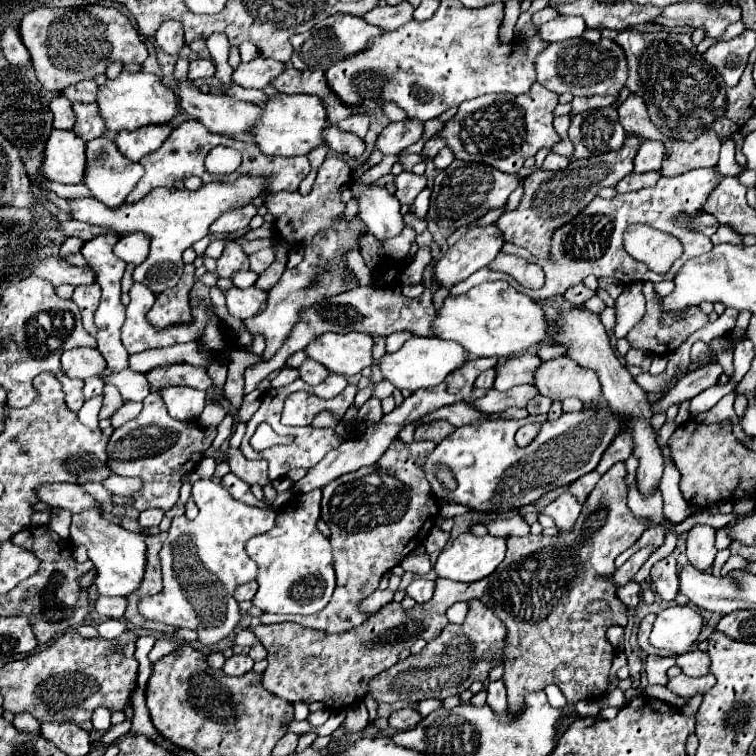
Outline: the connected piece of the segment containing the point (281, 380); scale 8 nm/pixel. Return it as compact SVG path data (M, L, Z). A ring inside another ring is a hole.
M281 369L279 375L271 381L271 387L283 387L283 385L289 385L291 381L299 379L299 373L297 369Z

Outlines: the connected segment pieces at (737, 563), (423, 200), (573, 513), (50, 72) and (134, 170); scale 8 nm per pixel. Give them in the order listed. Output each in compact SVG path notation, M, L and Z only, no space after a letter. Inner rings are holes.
M733 555L733 557L729 557L729 559L727 559L727 563L723 565L721 575L723 575L723 577L729 577L733 571L745 571L745 569L747 569L747 565L749 565L749 561L747 561L747 559Z
M423 189L423 191L417 195L417 199L415 199L415 215L417 215L417 217L425 217L425 215L427 215L429 195L431 195L429 189Z
M567 491L559 499L555 499L551 505L547 505L543 509L545 515L553 517L559 531L571 531L577 517L579 517L579 511L581 511L581 505L577 503L575 497L567 495Z
M85 5L85 7L37 7L21 19L19 35L23 45L31 53L31 63L41 85L59 93L71 83L81 79L93 79L105 73L113 61L143 63L147 59L147 47L131 21L117 9ZM79 47L83 47L79 51Z
M97 137L87 143L87 165L85 165L85 175L83 175L83 185L91 191L95 199L101 203L107 203L109 207L119 207L125 197L131 193L131 189L137 185L137 181L143 177L143 167L141 163L135 163L127 159L125 155L119 155L119 149L113 139L107 137Z

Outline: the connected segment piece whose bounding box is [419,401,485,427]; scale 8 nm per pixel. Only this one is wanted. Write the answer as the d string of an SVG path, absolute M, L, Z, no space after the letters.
M453 403L453 405L445 405L445 407L439 407L437 411L431 411L427 415L423 415L419 419L419 423L431 423L431 421L449 421L451 425L455 427L463 427L467 423L473 423L473 421L483 421L483 413L477 411L471 403Z

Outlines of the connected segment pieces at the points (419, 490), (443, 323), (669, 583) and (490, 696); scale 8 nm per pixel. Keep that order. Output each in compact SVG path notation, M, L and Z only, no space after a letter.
M395 439L391 447L383 453L383 457L373 467L363 467L359 471L347 473L335 481L331 481L323 489L321 499L321 519L329 525L331 535L331 547L333 547L333 561L335 561L335 575L337 575L337 587L335 595L331 597L331 603L319 613L319 615L273 615L273 613L261 613L261 623L281 623L281 621L293 621L303 627L321 629L327 633L341 633L347 629L353 629L367 621L371 613L361 611L359 603L367 599L373 591L377 591L379 581L383 573L399 565L411 551L423 545L427 533L433 529L435 519L439 515L439 503L431 495L431 487L425 481L425 473L421 469L421 463L425 455L429 455L435 449L433 441L411 441L403 443L401 439Z
M507 281L481 283L463 295L449 295L431 321L433 335L455 341L465 347L471 359L477 357L511 357L527 351L531 345L547 339L549 325L541 307L527 295L515 291Z
M665 557L661 561L657 561L651 569L651 581L655 585L657 595L663 601L675 601L677 593L679 593L679 577L677 577L677 565L675 565L675 557Z
M503 679L491 681L487 685L487 705L493 707L495 711L505 711L507 709L507 689Z

